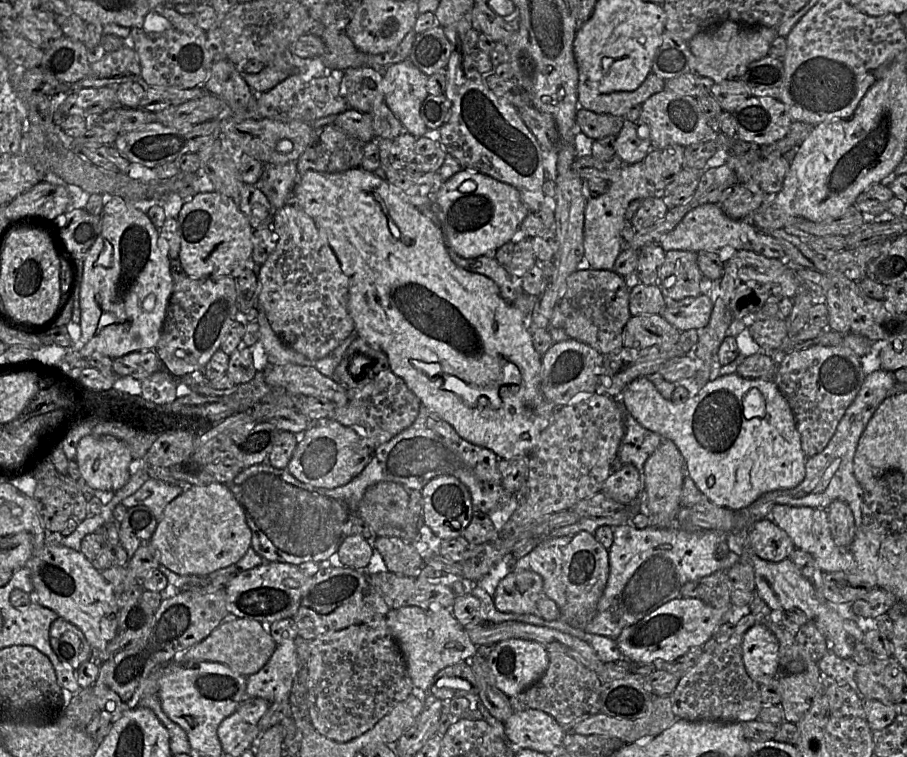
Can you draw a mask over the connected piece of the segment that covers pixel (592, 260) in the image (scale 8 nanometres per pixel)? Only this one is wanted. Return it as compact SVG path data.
M643 161L624 165L619 177L608 183L605 193L597 198L587 199L584 211L583 264L595 270L612 270L617 256L624 249L621 231L630 202L635 199L642 202L645 198L660 194L646 179Z

